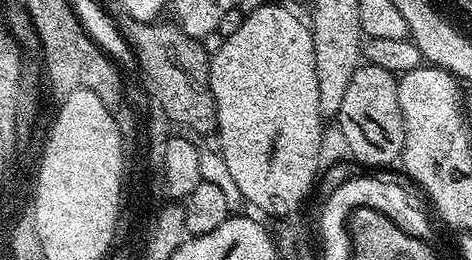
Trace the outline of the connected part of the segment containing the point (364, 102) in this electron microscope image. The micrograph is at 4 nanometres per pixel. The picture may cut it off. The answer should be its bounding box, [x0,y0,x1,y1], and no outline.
[338,64,404,166]

